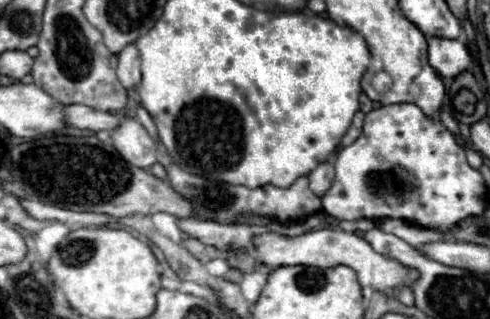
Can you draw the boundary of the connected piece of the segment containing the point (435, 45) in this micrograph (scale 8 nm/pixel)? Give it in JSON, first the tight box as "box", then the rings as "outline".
{"box":[427,36,473,78],"outline":[[[439,36],[427,38],[427,60],[443,78],[455,78],[459,70],[469,70],[473,62],[465,42]]]}

